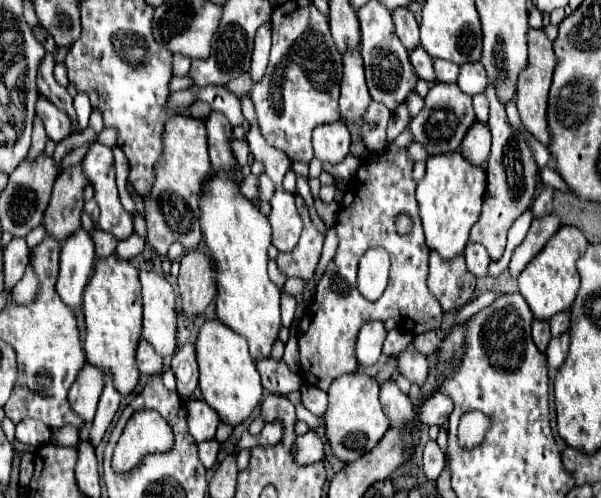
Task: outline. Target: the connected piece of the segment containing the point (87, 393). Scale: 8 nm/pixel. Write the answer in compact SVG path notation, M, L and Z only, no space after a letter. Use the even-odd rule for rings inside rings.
M85 364L69 390L71 408L85 420L93 422L99 396L103 392L103 372L91 364Z

